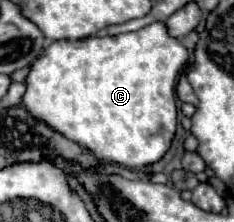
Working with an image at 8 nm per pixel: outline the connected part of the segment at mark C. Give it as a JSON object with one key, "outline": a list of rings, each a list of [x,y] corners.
{"outline":[[[161,22],[119,36],[59,40],[45,48],[33,62],[25,80],[27,92],[21,106],[65,138],[93,150],[99,158],[127,168],[143,168],[161,160],[171,146],[177,128],[175,78],[181,74],[187,60],[189,52],[167,34],[165,24]]]}

